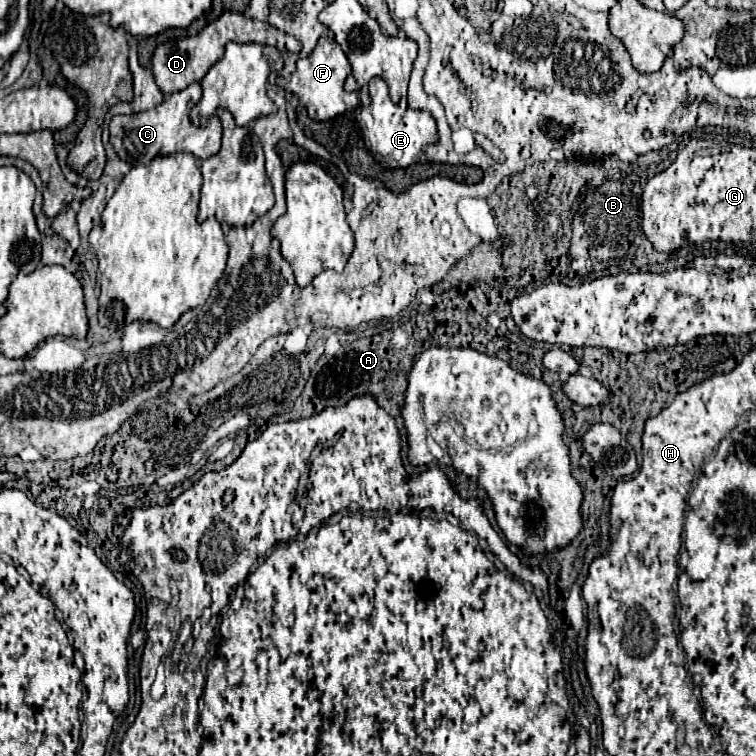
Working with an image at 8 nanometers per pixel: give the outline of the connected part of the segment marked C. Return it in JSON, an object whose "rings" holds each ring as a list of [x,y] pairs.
{"rings":[[[192,83],[182,91],[176,91],[168,95],[160,105],[132,115],[114,115],[110,121],[110,143],[114,145],[120,159],[124,159],[130,165],[142,165],[152,161],[156,155],[186,151],[196,155],[198,159],[212,157],[220,149],[222,139],[222,127],[220,119],[214,115],[210,117],[206,127],[196,127],[190,121],[190,109],[200,101],[202,97],[202,85]]]}

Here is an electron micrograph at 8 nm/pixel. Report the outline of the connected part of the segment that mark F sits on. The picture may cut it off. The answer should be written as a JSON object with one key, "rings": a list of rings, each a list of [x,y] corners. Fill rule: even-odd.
{"rings":[[[320,37],[318,45],[306,59],[298,59],[296,71],[290,75],[290,81],[286,89],[296,93],[300,101],[308,107],[308,115],[314,121],[328,121],[336,115],[342,115],[348,109],[354,109],[356,105],[350,103],[350,93],[344,91],[344,81],[350,73],[350,61],[342,53],[342,47],[336,43],[334,37]]]}

